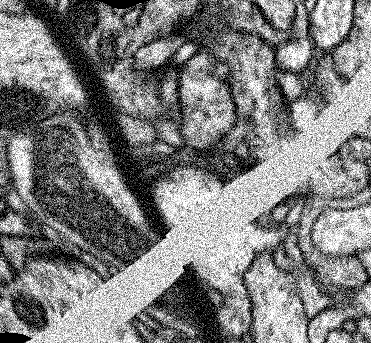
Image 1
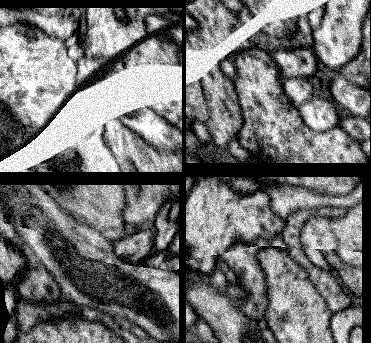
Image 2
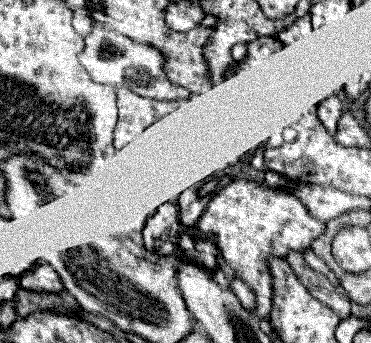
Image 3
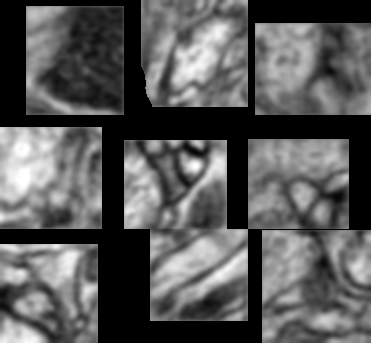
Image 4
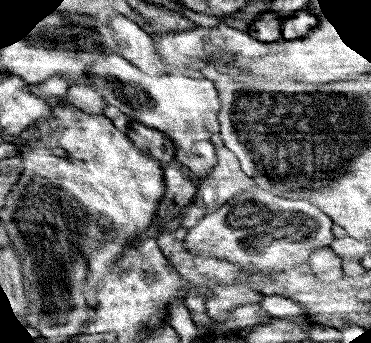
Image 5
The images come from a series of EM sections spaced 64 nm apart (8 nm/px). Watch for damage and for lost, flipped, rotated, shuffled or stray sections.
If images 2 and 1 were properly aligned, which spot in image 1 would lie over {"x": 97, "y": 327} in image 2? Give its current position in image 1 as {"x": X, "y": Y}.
{"x": 92, "y": 274}

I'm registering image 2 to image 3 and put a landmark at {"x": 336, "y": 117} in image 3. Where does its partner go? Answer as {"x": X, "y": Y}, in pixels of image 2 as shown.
{"x": 309, "y": 94}

